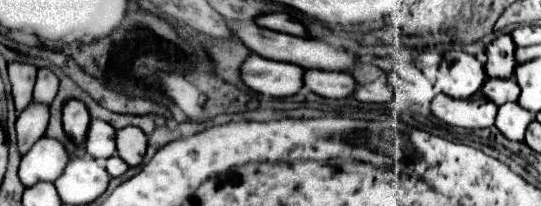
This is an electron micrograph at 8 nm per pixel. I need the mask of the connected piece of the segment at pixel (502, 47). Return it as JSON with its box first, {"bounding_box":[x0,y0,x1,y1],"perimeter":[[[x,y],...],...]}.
{"bounding_box":[484,34,516,78],"perimeter":[[[508,34],[498,36],[486,50],[486,56],[488,56],[488,62],[484,66],[486,74],[494,78],[512,78],[516,68],[514,52],[516,52],[516,44],[512,36]]]}

